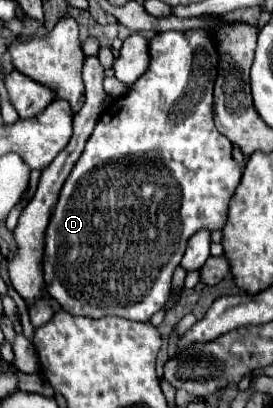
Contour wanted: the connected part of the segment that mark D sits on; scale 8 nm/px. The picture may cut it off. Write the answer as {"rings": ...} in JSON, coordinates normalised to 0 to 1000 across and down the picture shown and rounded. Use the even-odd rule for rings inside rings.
{"rings":[[[700,71],[678,81],[670,76],[575,81],[546,105],[546,135],[553,135],[553,159],[524,179],[524,189],[480,208],[473,233],[414,248],[370,282],[363,301],[348,306],[348,321],[333,326],[333,336],[311,355],[311,370],[297,375],[282,404],[253,424],[253,434],[216,473],[209,507],[194,517],[194,532],[187,532],[172,571],[165,571],[158,669],[165,669],[172,718],[260,772],[319,772],[333,782],[421,772],[421,777],[451,777],[473,787],[538,787],[560,767],[597,757],[597,748],[612,743],[612,733],[626,723],[634,659],[670,635],[685,586],[744,556],[788,566],[824,551],[832,522],[839,522],[839,498],[883,444],[883,404],[846,380],[853,350],[832,336],[817,336],[780,301],[780,203],[788,203],[795,179],[773,179],[773,169],[788,174],[788,164],[795,164],[795,130],[788,130],[788,110],[780,110],[766,81],[722,76],[722,71]]]}

